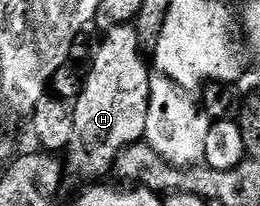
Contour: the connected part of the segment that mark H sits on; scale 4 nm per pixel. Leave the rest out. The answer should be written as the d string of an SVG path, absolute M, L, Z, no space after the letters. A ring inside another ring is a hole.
M133 24L111 25L105 30L106 38L93 50L90 71L82 84L80 95L73 98L76 119L72 139L64 151L64 165L78 177L98 177L110 173L118 156L127 145L137 145L146 136L148 107L150 106L150 65L144 56Z

